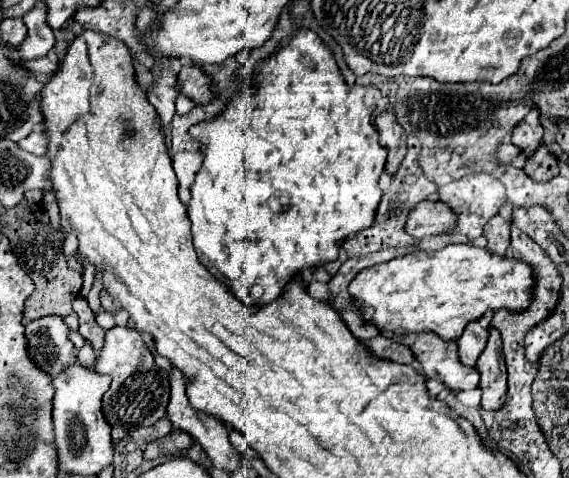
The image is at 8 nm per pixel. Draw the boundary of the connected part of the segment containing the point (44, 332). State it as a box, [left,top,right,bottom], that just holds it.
[26,315,76,377]

